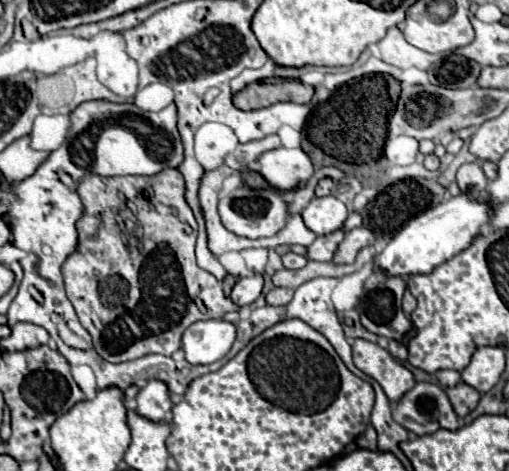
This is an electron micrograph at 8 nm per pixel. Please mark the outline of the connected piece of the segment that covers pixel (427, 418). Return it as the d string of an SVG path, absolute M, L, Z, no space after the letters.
M416 383L394 403L392 417L416 435L428 435L438 429L456 431L460 427L446 393L434 383Z

